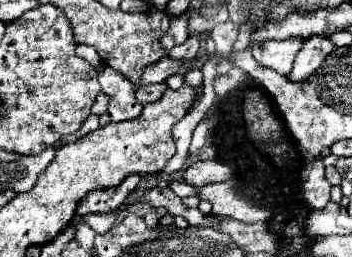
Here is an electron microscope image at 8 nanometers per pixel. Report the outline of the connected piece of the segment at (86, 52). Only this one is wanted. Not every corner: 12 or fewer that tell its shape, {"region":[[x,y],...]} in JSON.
{"region":[[77,45],[77,55],[89,61],[93,67],[101,69],[103,61],[99,59],[93,47]]}

